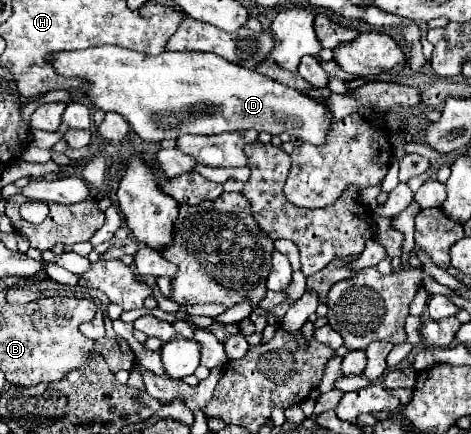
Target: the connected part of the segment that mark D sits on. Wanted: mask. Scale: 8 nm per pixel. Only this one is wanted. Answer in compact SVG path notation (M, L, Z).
M95 46L55 54L51 64L67 78L77 76L91 82L87 94L93 104L103 112L121 114L147 142L183 134L223 134L253 128L271 136L287 132L311 144L325 144L333 126L329 106L321 100L249 68L235 66L211 52L161 52L147 56L121 46Z

